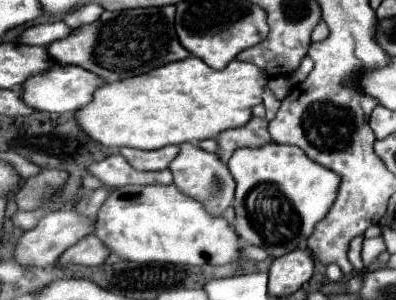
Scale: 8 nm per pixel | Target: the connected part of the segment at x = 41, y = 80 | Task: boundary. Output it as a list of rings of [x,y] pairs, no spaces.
[[[53,64],[53,68],[49,68],[49,72],[41,72],[37,76],[31,76],[23,86],[21,86],[21,100],[25,100],[25,104],[29,104],[33,110],[41,110],[41,112],[75,112],[81,106],[89,104],[93,98],[93,92],[103,84],[103,80],[99,76],[93,76],[91,72],[85,72],[79,66],[61,66],[61,64]]]

